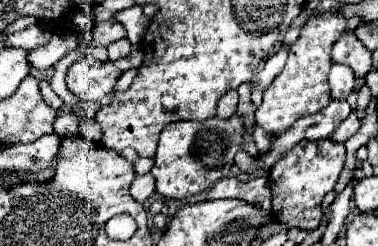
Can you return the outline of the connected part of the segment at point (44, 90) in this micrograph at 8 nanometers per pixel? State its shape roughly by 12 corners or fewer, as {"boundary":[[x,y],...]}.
{"boundary":[[47,79],[39,81],[45,103],[53,109],[63,106],[63,101],[51,89]]}

